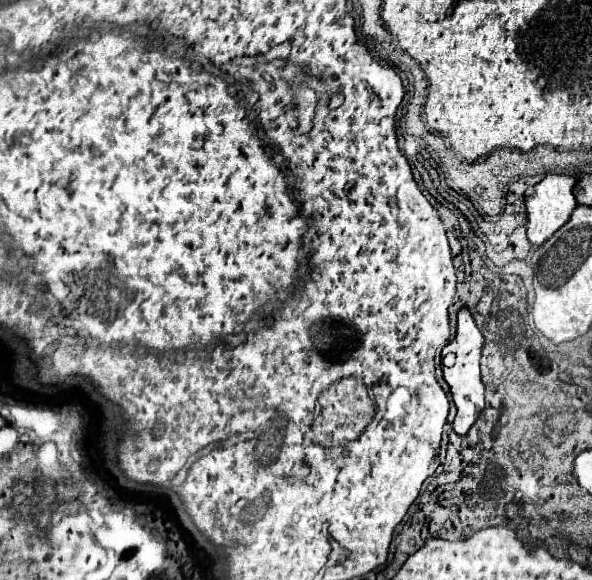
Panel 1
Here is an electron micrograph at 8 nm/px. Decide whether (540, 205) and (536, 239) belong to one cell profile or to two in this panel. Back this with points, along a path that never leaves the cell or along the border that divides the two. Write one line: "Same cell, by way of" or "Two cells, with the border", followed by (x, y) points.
Same cell, by way of (536, 214)

